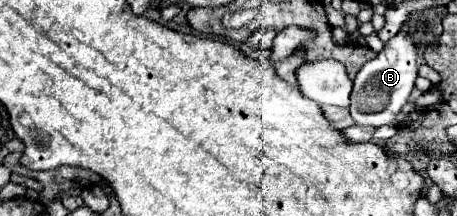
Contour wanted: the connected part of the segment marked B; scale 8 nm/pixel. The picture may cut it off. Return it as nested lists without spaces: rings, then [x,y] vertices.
[[[400,30],[392,40],[386,42],[384,50],[370,62],[362,66],[362,70],[354,78],[352,104],[350,114],[356,126],[394,126],[398,122],[398,114],[402,106],[408,102],[410,92],[414,90],[414,80],[418,78],[418,54],[420,48],[414,44],[414,34]]]

